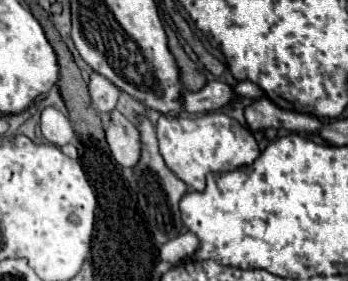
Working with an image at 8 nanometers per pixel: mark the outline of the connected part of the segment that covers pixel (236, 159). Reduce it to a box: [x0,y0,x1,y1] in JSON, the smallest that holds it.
[157,112,261,190]

